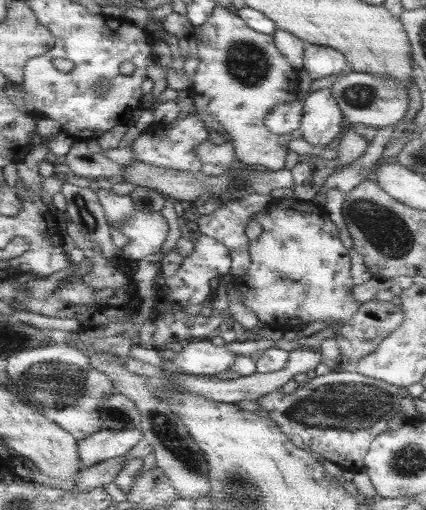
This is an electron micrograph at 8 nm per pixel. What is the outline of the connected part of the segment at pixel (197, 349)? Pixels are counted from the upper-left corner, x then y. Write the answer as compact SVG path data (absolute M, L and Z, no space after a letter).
M191 340L185 342L183 352L177 352L171 362L185 376L215 378L215 374L229 370L233 360L235 356L227 352L223 346L215 346L209 340Z

